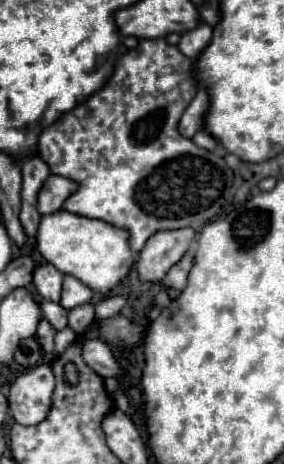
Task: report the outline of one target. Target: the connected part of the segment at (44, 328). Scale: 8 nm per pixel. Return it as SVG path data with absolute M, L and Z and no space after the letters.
M41 319L39 321L39 327L37 327L37 341L41 343L43 351L45 351L45 363L51 361L51 351L53 351L53 337L55 337L55 329L49 325L47 319Z

